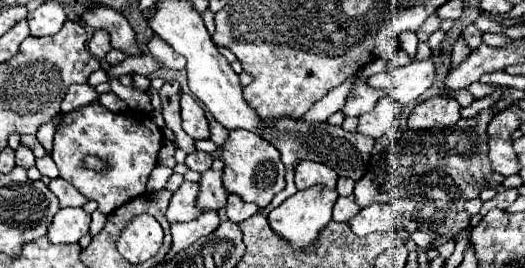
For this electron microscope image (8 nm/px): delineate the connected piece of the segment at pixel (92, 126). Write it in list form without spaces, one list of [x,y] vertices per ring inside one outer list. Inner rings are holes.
[[[91,102],[87,106],[81,106],[79,110],[73,110],[73,112],[63,116],[63,120],[59,124],[59,130],[55,132],[51,158],[55,160],[61,178],[71,182],[85,198],[95,200],[103,214],[111,214],[115,208],[123,206],[131,198],[145,192],[147,178],[149,178],[151,170],[157,166],[157,152],[159,152],[161,144],[163,144],[163,134],[149,114],[141,114],[141,112],[135,112],[135,110],[127,110],[123,114],[117,114],[117,112],[107,110],[99,102]],[[85,156],[101,158],[107,164],[107,168],[99,170],[99,172],[87,168],[85,166]]]

